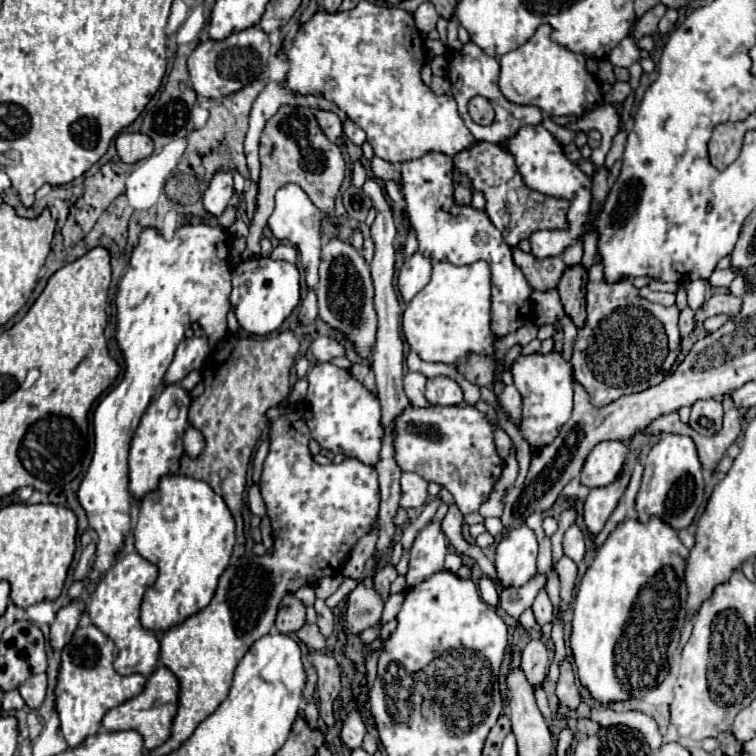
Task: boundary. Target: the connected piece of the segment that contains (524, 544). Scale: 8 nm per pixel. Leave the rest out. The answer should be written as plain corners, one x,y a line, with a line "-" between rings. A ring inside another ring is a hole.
524,524
518,530
504,532
504,538
496,546
496,570
505,587
520,587
527,583
537,571
538,544
534,532

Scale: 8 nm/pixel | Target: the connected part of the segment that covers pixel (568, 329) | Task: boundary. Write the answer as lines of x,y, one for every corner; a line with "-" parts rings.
562,316
562,326
564,326
564,358
570,360
570,354
572,354
572,348
574,346
574,338
576,338
576,326
574,322
568,318
568,316

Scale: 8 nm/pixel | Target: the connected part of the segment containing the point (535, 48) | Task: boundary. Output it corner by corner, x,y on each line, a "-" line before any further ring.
548,24
538,26
536,34
524,46
520,46
500,58
500,90
506,96
506,100
518,102
520,106
538,106
548,116
584,118
586,114
590,114
592,110
596,110
598,106
604,104
602,94
600,94
600,84
586,70
586,58
582,54
570,52
564,46
560,46
558,42
554,42
550,38
550,32
552,32
552,28

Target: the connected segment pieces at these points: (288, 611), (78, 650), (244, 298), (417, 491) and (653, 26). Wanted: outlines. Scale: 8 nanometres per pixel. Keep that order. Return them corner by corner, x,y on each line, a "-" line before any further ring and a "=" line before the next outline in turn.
286,594
278,606
276,630
280,634
296,634
304,624
306,624
306,606
294,594
=
90,622
78,626
78,630
72,634
72,640
62,650
62,664
54,688
54,710
60,716
62,734
70,748
78,746
86,736
96,734
100,730
102,716
110,708
138,696
144,688
146,678
142,674
120,676
112,668
112,650
114,642
=
250,258
242,260
232,268
232,294
230,304
238,318
238,324
248,334
266,336
276,332
288,314
300,302
300,274
298,268
284,260
272,258
=
404,472
400,478
400,486
402,486
400,508
418,510
420,506
426,504
428,482
424,478
420,478
418,474
412,474
412,472
=
662,4
654,6
652,10
648,10
648,12
636,22
634,32
632,32
631,35
634,36
636,40
640,40
642,36
652,36
652,34
656,34
656,32
658,32
658,22
660,22
660,18
664,16
664,12
666,12
666,6
662,6

